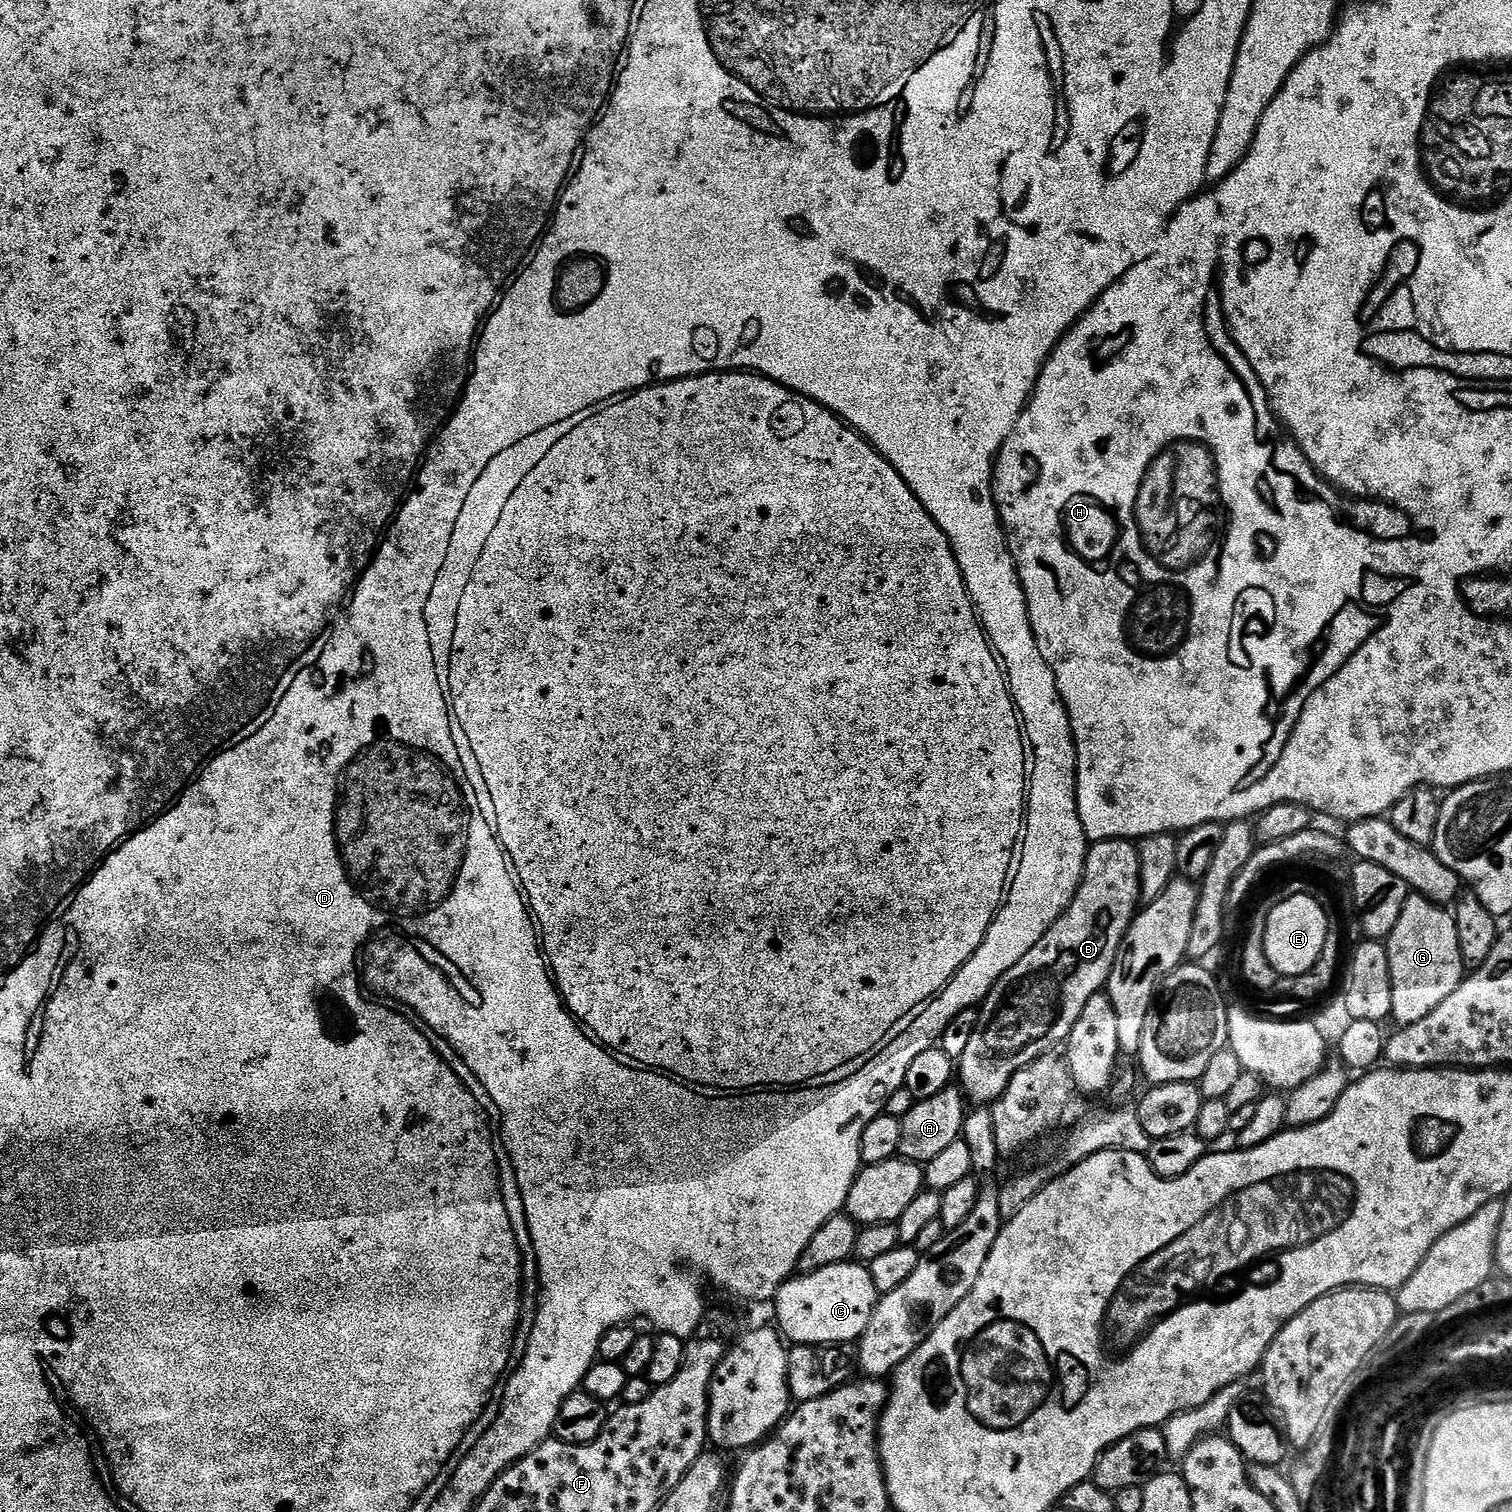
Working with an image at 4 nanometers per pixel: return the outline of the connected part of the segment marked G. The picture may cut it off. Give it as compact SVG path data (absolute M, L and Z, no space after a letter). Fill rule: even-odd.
M1421 894L1409 895L1402 918L1394 926L1386 941L1392 958L1396 985L1396 1001L1391 1019L1403 1026L1426 1018L1435 1008L1442 1006L1466 975L1466 961L1459 942L1455 915L1447 907Z

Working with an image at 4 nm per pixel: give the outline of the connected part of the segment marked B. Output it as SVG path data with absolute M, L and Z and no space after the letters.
M1098 840L1091 845L1084 883L1072 899L1072 905L1052 923L1052 929L1032 947L1011 970L1011 975L1024 976L1012 984L1004 996L996 1017L987 1021L979 1040L969 1048L965 1056L959 1057L958 1076L967 1099L973 1105L988 1106L1000 1099L1010 1086L1012 1076L1018 1074L1030 1062L1049 1055L1060 1043L1071 1037L1086 1002L1094 998L1107 985L1112 969L1128 935L1128 928L1141 907L1140 849L1131 840Z

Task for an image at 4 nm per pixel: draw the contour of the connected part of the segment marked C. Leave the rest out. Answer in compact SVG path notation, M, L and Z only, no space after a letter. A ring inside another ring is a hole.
M849 1262L826 1266L817 1272L793 1275L776 1291L775 1323L793 1345L848 1346L859 1341L868 1328L877 1299L878 1293L872 1273L863 1263Z

